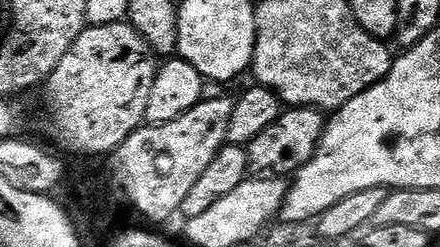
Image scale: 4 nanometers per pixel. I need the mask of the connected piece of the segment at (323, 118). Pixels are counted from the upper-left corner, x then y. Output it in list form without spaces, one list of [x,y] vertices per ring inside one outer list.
[[[287,107],[273,125],[268,125],[258,137],[253,137],[253,141],[246,144],[250,174],[273,179],[294,176],[315,156],[327,128],[327,120],[328,116],[318,107]]]

